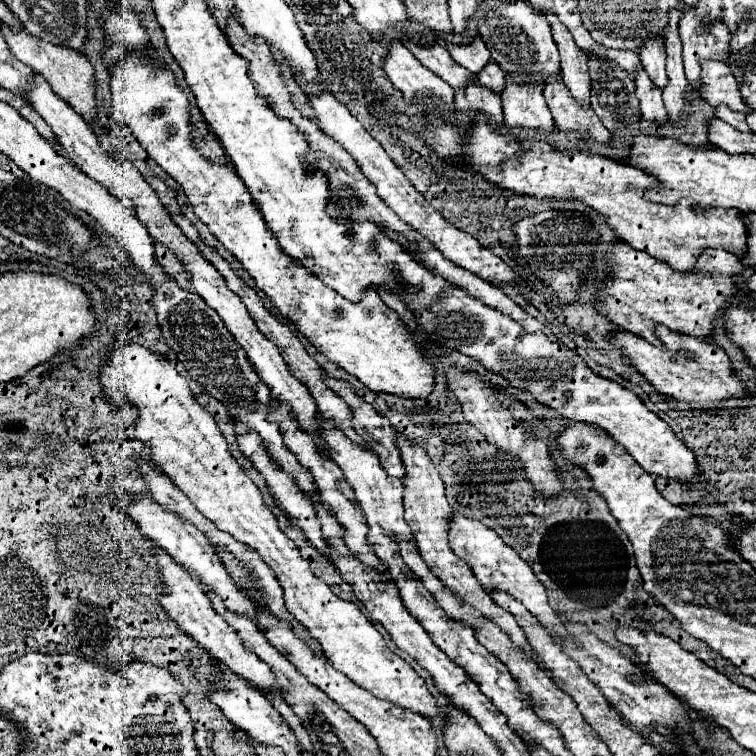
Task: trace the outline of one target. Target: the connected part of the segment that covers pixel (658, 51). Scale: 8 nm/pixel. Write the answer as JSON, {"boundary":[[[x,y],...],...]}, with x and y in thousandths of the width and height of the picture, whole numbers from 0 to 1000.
{"boundary":[[[856,53],[851,63],[845,63],[845,77],[866,108],[869,116],[880,116],[882,111],[882,98],[880,98],[880,56],[872,53]]]}

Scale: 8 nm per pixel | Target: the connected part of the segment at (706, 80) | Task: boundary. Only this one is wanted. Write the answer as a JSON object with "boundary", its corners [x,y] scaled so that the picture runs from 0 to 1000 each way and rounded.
{"boundary":[[[930,79],[927,85],[927,106],[930,116],[925,116],[925,127],[938,138],[938,140],[951,140],[959,138],[975,148],[993,148],[988,138],[980,130],[978,111],[967,101],[964,90],[954,82],[946,79]]]}

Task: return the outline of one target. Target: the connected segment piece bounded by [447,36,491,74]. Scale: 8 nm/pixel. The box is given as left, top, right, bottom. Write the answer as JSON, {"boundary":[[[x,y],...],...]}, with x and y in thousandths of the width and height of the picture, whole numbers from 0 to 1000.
{"boundary":[[[631,48],[623,58],[610,61],[610,58],[591,58],[591,66],[597,71],[597,77],[610,85],[612,90],[618,90],[620,95],[631,98],[644,82],[647,82],[647,66],[644,61],[636,56],[636,50]]]}

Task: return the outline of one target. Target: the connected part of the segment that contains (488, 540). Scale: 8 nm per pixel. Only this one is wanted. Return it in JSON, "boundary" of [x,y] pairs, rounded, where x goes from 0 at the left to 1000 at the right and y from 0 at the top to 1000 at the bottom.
{"boundary":[[[602,677],[602,683],[597,683],[597,698],[594,698],[594,720],[597,728],[612,738],[612,743],[626,754],[628,765],[639,772],[639,778],[644,780],[665,780],[671,786],[676,786],[681,794],[687,794],[718,828],[724,828],[729,836],[739,839],[742,844],[750,844],[750,833],[745,831],[745,825],[739,823],[739,812],[726,802],[724,794],[724,780],[718,778],[718,772],[713,772],[713,767],[708,765],[705,754],[687,738],[687,733],[671,722],[655,701],[634,693],[631,688],[620,688],[615,683],[607,683],[607,677]]]}

